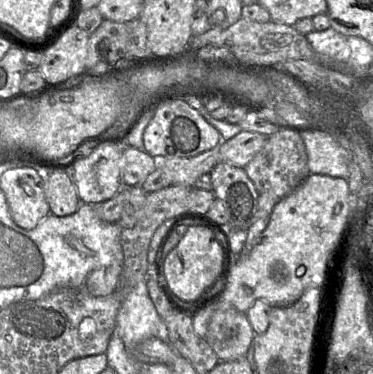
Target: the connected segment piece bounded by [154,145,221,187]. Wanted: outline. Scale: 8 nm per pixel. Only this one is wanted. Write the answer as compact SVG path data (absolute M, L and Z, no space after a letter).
M220 145L193 157L154 156L156 168L161 168L172 180L172 185L193 187L203 174L209 174L221 163Z

